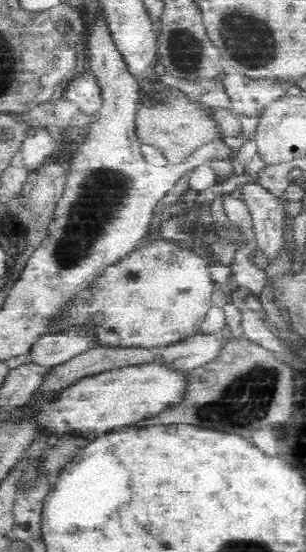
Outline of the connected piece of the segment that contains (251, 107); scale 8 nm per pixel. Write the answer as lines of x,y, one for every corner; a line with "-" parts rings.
235,72
226,73
221,80
226,97
230,99
230,109
240,115
261,115
270,102
282,97
290,85
275,85
263,81
252,81

